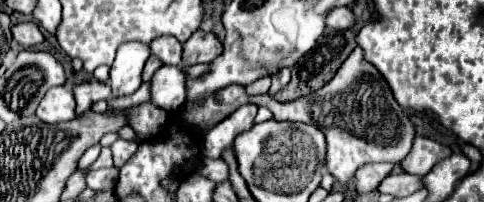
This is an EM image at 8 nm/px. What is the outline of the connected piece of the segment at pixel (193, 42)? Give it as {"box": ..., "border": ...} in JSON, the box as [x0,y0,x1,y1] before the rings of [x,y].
{"box":[182,30,222,66],"border":[[[196,30],[186,42],[184,42],[184,52],[182,52],[182,66],[192,66],[192,64],[208,64],[216,56],[222,54],[222,44],[212,32]]]}

